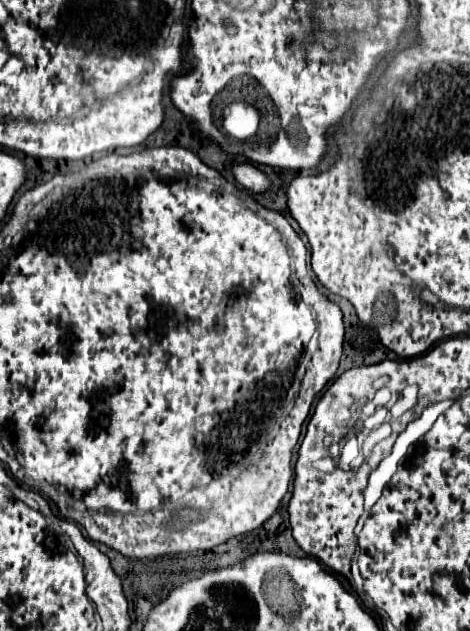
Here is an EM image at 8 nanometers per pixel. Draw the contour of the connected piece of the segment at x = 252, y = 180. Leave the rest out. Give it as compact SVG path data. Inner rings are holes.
M234 164L232 166L232 174L234 178L248 190L252 192L264 192L270 188L270 182L266 178L264 172L260 172L256 166L252 164Z

